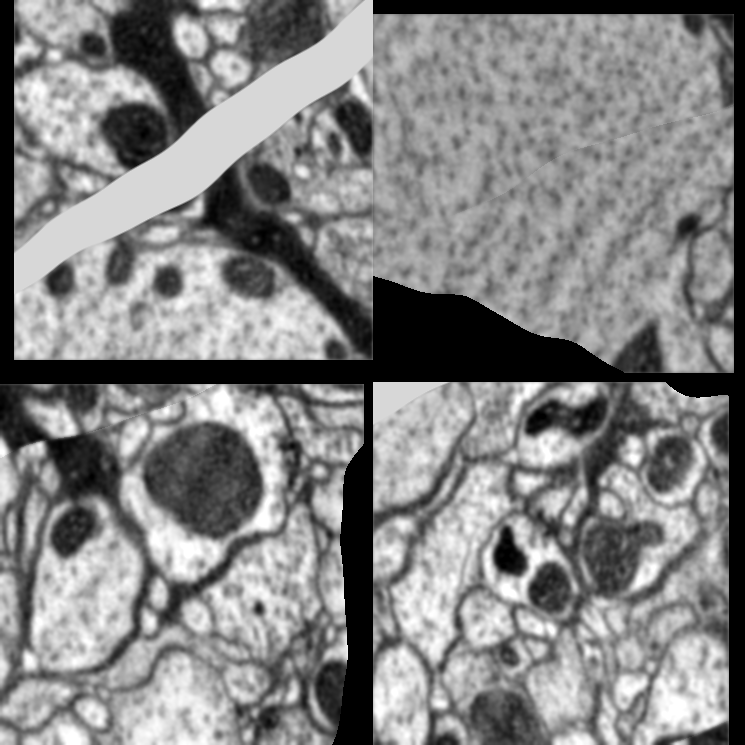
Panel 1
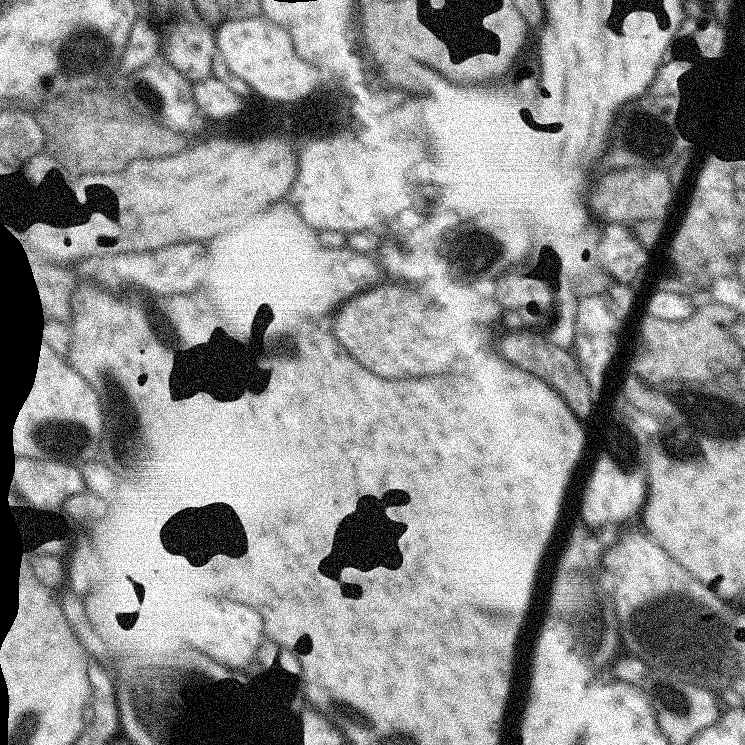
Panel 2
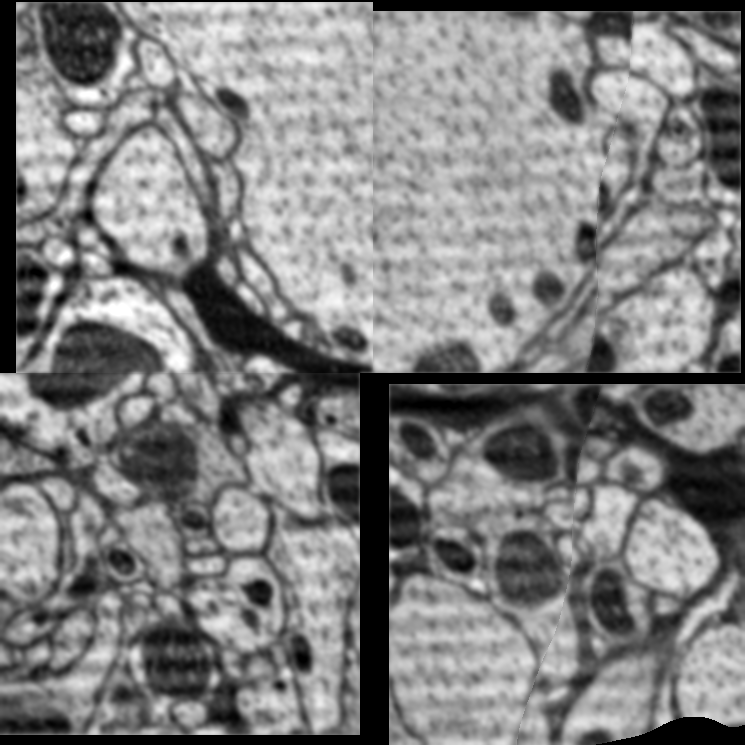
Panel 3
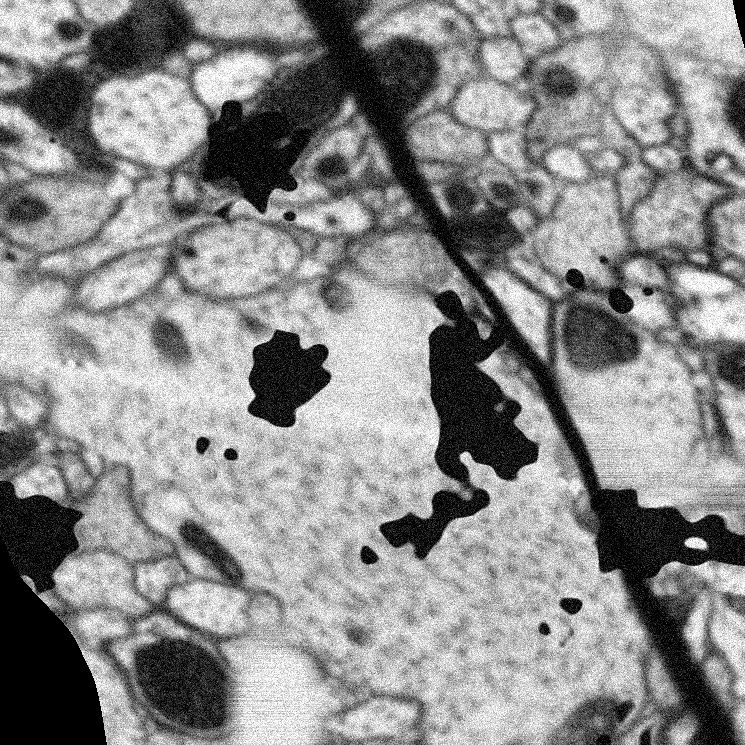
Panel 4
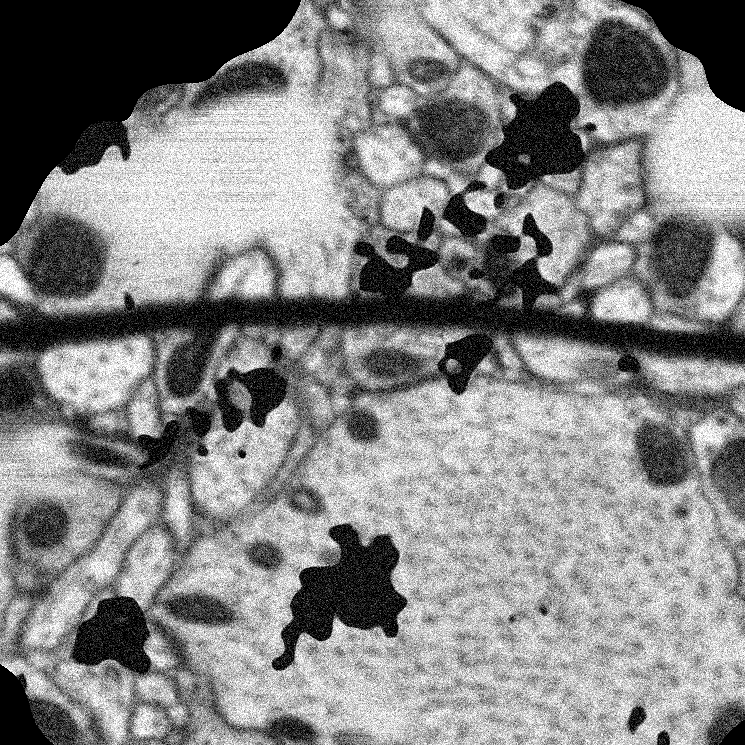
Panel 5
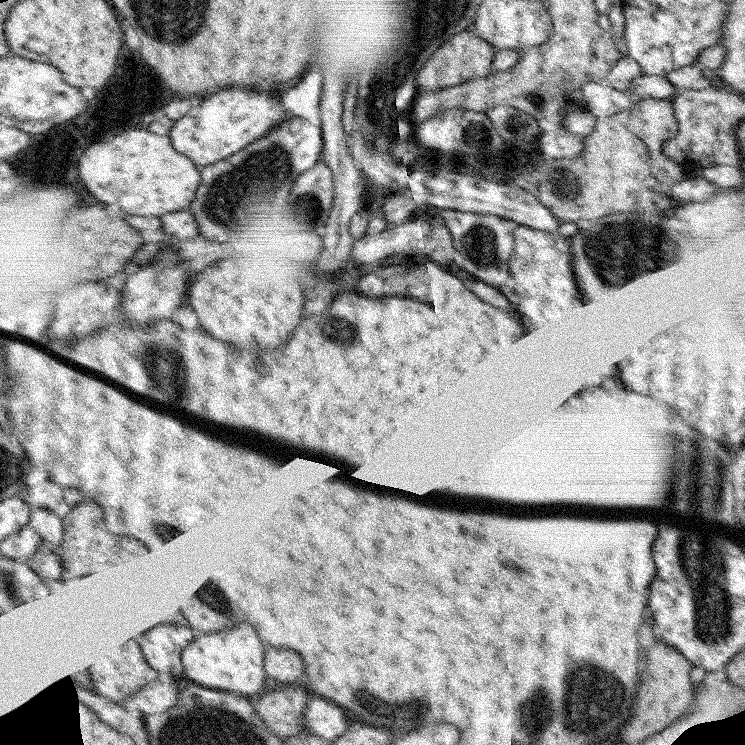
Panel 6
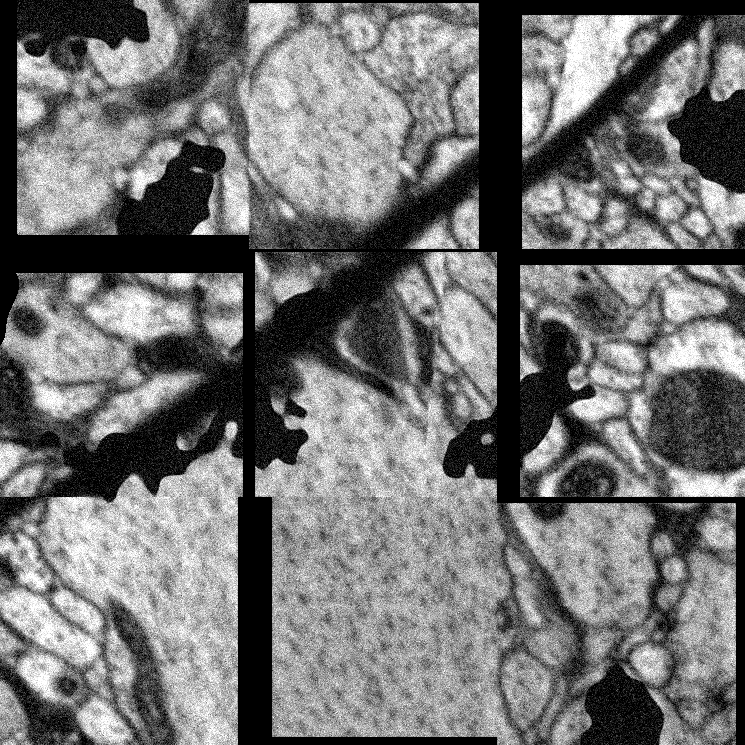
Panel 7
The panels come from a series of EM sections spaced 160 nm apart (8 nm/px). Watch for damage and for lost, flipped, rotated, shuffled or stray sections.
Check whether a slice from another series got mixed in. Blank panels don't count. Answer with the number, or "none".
none

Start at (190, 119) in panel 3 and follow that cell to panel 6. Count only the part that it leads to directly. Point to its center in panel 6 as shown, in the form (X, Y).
(667, 694)

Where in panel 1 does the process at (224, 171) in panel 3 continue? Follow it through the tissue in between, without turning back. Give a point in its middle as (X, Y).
(9, 610)

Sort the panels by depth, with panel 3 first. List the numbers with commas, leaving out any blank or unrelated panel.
3, 1, 7, 5, 4, 6, 2

